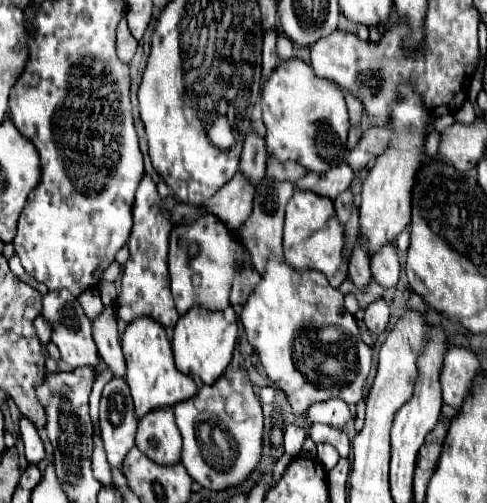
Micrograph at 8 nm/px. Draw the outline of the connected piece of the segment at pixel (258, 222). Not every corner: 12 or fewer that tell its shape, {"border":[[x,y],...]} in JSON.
{"border":[[265,178],[239,236],[261,274],[283,258],[283,220],[295,186]]}

